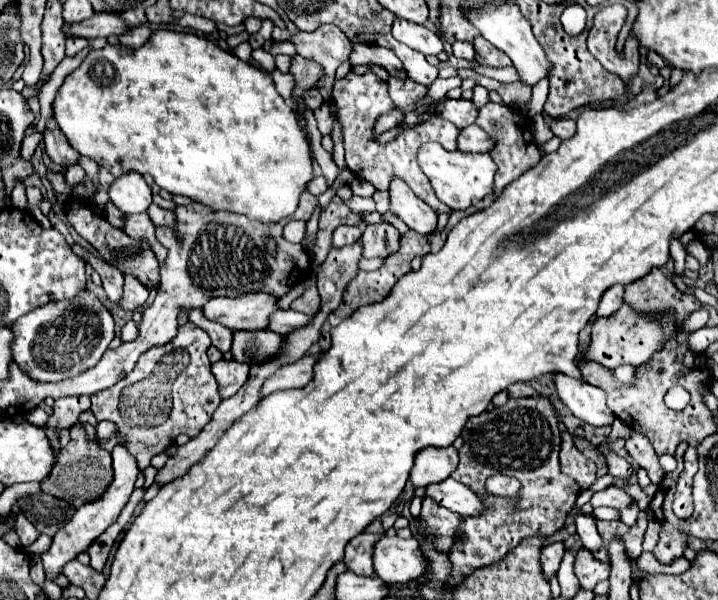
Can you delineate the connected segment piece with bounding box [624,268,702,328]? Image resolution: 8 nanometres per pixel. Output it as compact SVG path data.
M652 268L648 276L634 280L626 286L624 300L636 310L636 312L666 312L674 310L678 328L682 320L692 314L694 310L700 310L702 304L690 296L680 292L668 276L664 276L658 268Z

